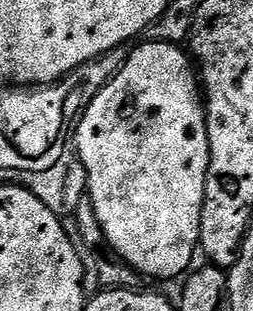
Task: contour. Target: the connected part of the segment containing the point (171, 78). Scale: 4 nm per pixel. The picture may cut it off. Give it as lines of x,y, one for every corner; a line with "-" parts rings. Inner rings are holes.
146,41
131,57
127,56
122,62
120,72
98,92
96,99
92,99
92,103
79,119
78,154
84,163
88,198
95,207
96,217
103,229
105,244
109,247
111,245
136,272
143,273
146,277
180,276
181,278
195,264
193,263
194,252
197,254
200,249
198,244
200,219
206,198
206,176
210,170
210,144
208,143
204,93
200,88
200,77
196,72
195,62
188,56
187,50
163,41

